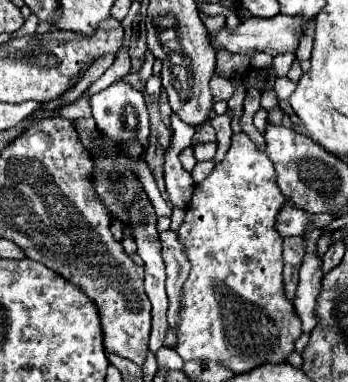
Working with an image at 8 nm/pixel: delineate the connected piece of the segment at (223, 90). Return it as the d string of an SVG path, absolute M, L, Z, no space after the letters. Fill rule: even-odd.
M212 78L210 82L210 88L212 88L212 94L214 98L222 98L222 100L228 100L230 94L234 92L234 84L232 80L226 80L226 78Z

